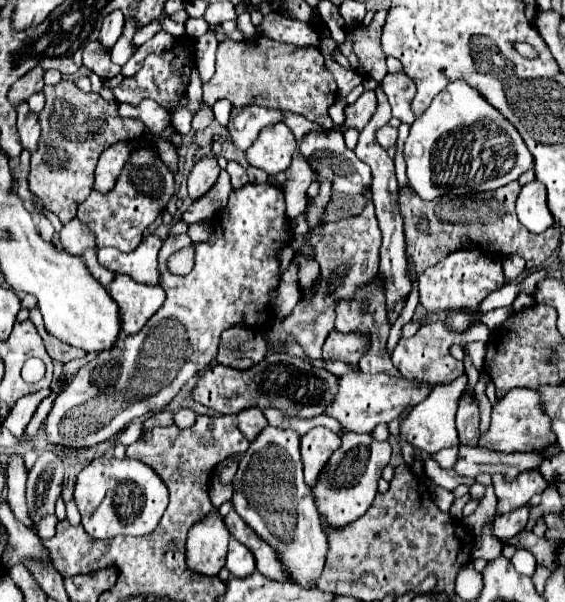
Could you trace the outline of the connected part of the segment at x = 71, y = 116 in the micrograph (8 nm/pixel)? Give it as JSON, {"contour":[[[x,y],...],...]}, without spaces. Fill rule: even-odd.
{"contour":[[[69,79],[53,87],[45,87],[45,107],[39,113],[41,139],[39,149],[31,153],[29,189],[43,205],[57,213],[63,223],[77,215],[79,201],[91,193],[95,179],[95,165],[99,155],[119,141],[131,141],[145,133],[141,121],[123,119],[117,115],[117,103],[105,101],[99,93],[83,93]]]}

